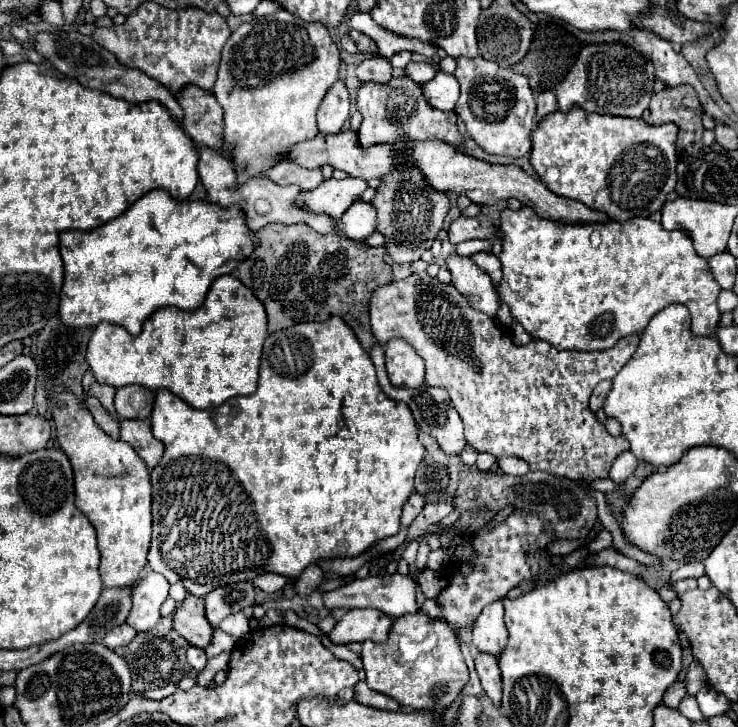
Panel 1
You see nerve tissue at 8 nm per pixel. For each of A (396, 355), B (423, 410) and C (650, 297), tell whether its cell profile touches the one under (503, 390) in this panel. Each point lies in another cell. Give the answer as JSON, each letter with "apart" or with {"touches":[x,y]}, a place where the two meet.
{"A":{"touches":[416,353]},"B":{"touches":[452,407]},"C":{"touches":[584,350]}}

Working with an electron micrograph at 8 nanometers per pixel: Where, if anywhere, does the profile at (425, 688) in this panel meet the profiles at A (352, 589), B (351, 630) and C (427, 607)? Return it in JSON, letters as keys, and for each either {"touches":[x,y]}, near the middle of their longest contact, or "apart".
{"A":{"touches":[406,614]},"B":{"touches":[381,641]},"C":{"touches":[430,615]}}

